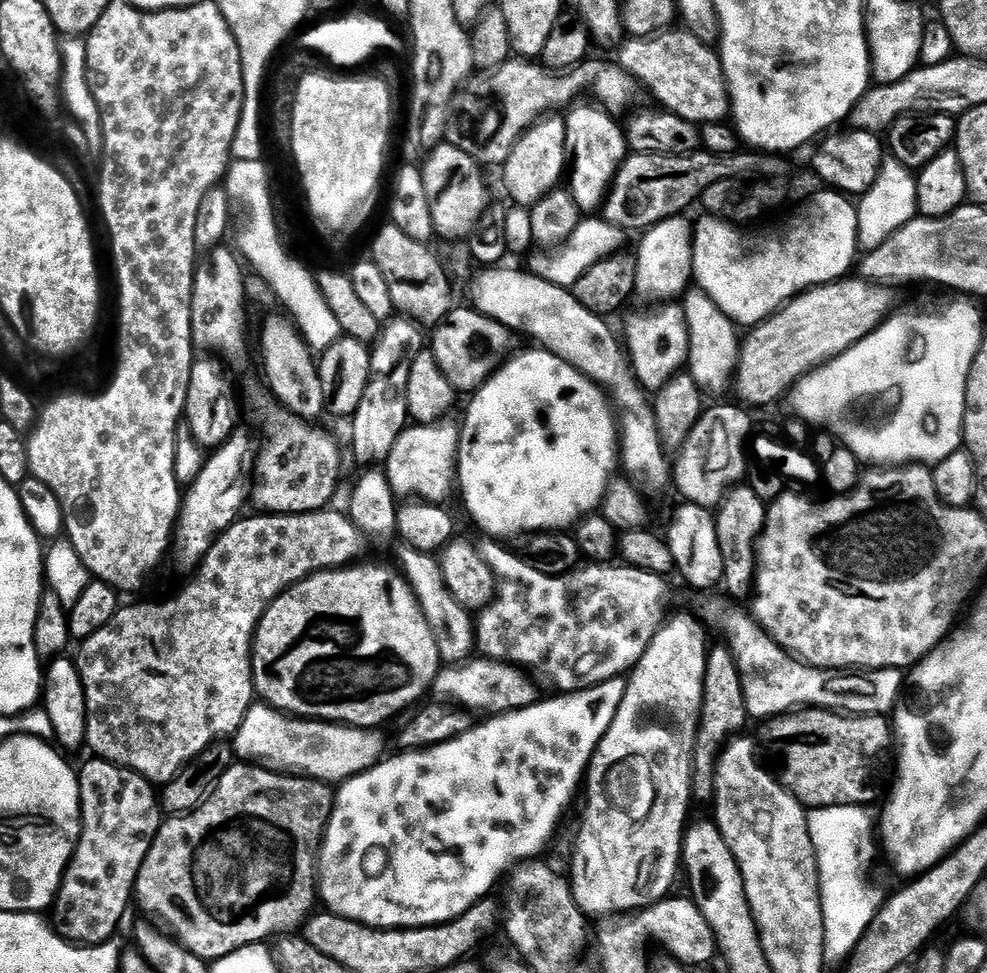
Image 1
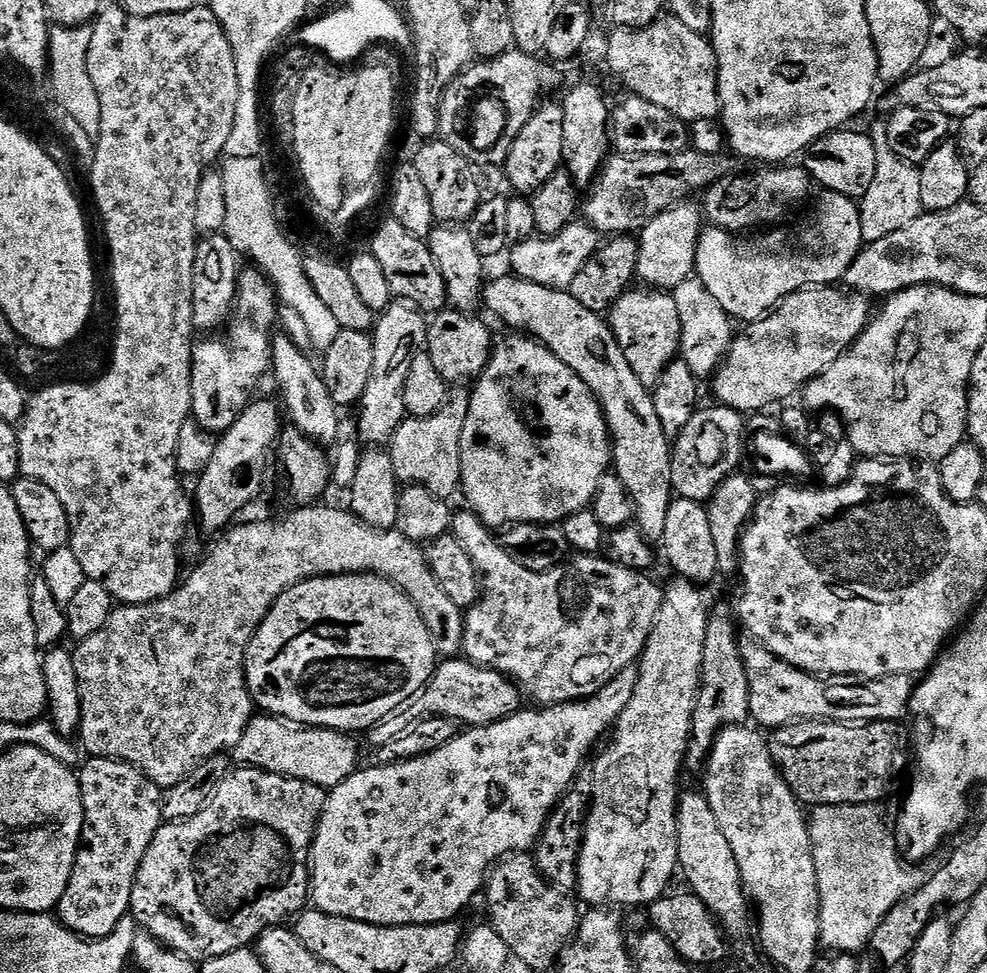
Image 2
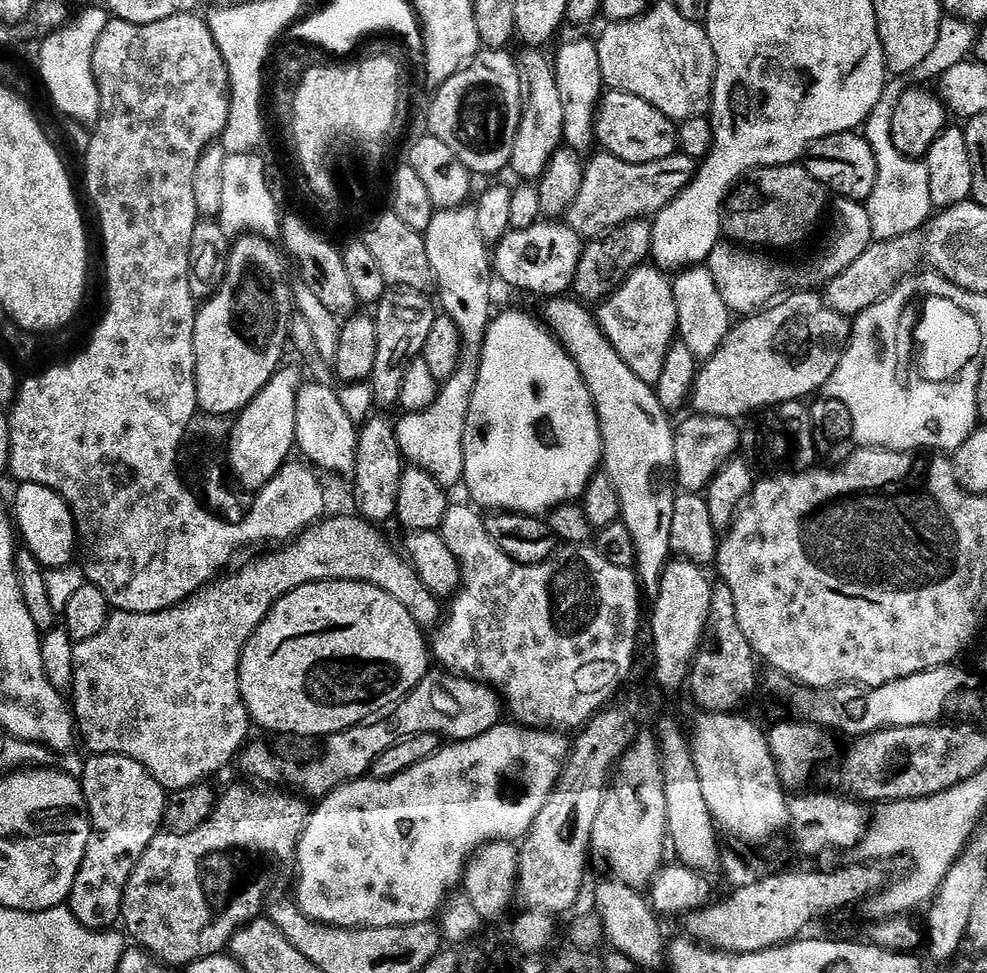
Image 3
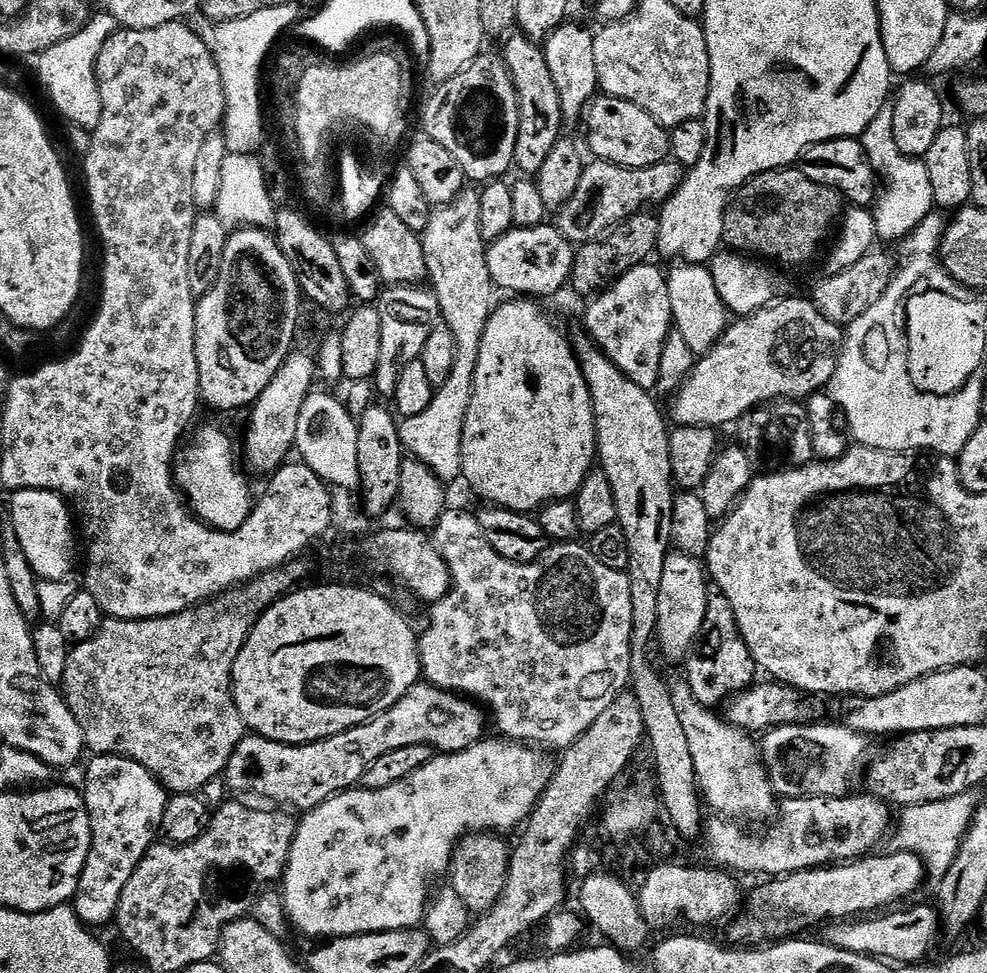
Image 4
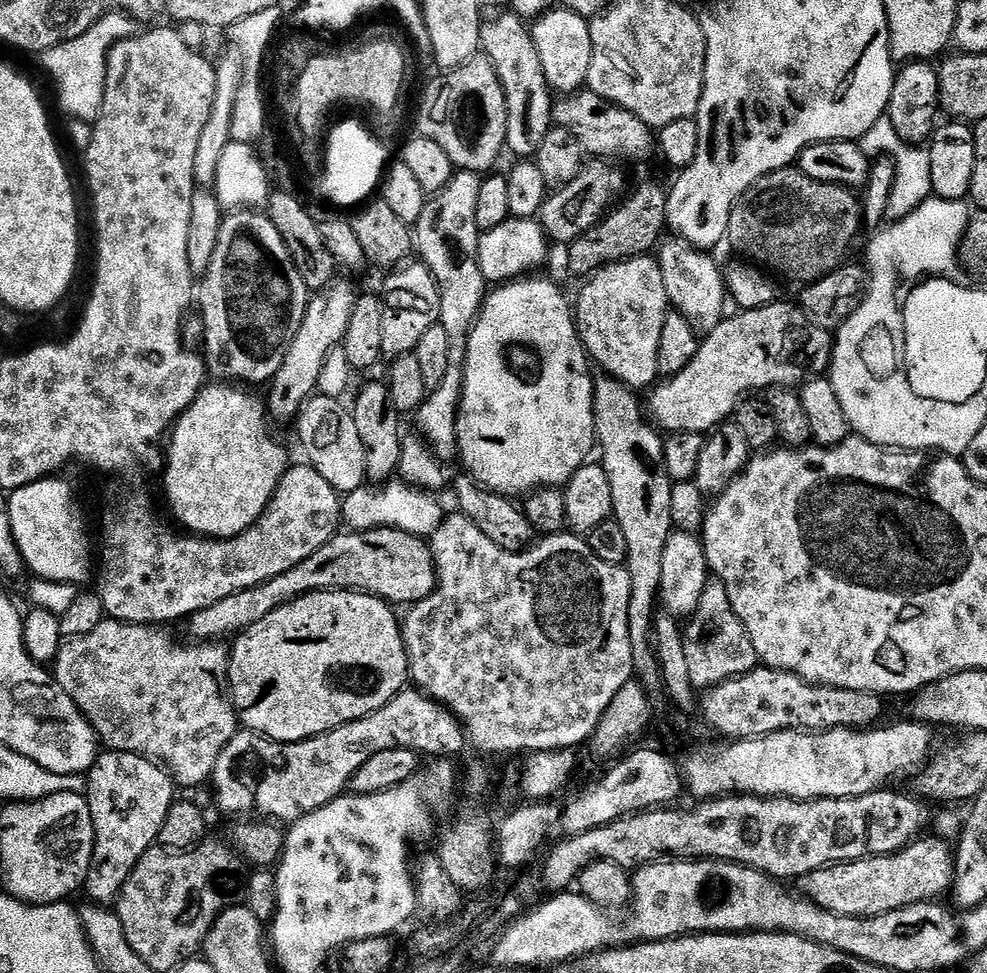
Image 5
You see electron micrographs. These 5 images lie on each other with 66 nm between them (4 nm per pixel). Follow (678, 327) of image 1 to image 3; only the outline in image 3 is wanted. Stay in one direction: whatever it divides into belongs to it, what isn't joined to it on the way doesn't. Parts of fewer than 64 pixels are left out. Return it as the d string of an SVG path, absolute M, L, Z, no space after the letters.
M641 266L598 308L599 326L610 346L618 350L618 358L622 358L642 382L653 386L662 378L662 366L666 366L668 353L678 340L678 306L674 302L673 281L664 276L667 275L655 266Z

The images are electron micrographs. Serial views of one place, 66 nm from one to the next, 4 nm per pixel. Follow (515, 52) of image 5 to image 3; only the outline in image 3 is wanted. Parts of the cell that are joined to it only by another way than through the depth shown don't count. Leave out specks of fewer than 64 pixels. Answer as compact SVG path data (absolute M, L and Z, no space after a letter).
M524 50L524 53L519 53L518 63L520 66L520 76L526 85L526 99L524 101L524 112L520 115L520 125L518 126L518 134L514 138L514 154L512 155L512 163L510 165L511 171L516 171L521 176L521 181L536 182L539 181L543 173L546 171L551 158L557 151L562 148L564 144L564 115L562 114L562 94L558 90L558 82L556 81L556 70L551 59L544 57L545 53L540 50Z

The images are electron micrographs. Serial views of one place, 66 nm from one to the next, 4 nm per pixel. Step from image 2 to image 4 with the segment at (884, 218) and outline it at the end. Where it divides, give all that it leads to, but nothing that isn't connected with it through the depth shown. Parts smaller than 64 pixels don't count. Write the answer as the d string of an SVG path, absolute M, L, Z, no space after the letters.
M889 102L875 115L874 121L860 137L861 144L871 158L873 167L879 168L882 185L872 206L875 230L881 240L905 239L933 211L935 200L930 185L929 171L923 159L903 155L894 142L894 110Z

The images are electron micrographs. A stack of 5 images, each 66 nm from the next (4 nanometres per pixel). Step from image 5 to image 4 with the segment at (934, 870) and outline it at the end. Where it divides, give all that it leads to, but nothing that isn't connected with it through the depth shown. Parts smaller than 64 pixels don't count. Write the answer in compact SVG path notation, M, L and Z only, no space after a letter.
M888 850L885 856L875 855L869 854L831 866L802 869L769 879L764 882L768 884L754 889L749 896L747 893L742 911L728 928L728 936L732 939L729 941L736 946L760 946L765 942L792 938L803 933L800 931L807 924L823 925L825 922L879 913L895 905L892 904L895 900L914 895L923 886L926 865L921 856L899 850Z

